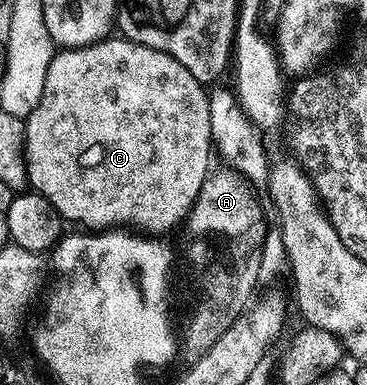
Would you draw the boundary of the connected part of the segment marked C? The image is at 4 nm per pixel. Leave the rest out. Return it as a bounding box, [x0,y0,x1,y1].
[25,37,214,232]

